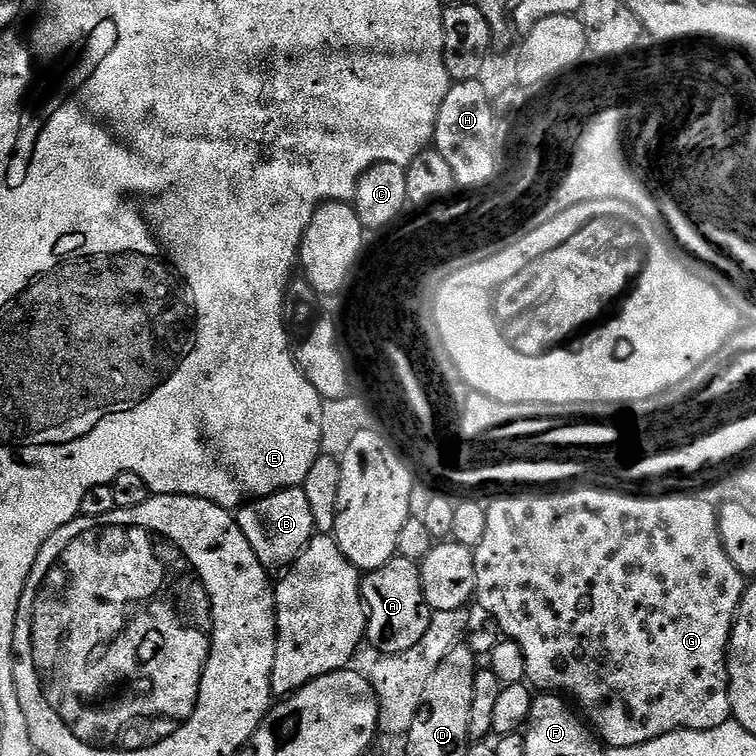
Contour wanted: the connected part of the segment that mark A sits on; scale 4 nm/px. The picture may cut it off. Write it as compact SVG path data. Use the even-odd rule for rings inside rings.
M396 555L393 560L386 562L386 566L367 573L361 579L360 593L364 599L364 611L368 614L366 640L377 648L381 657L409 650L426 634L433 611L428 607L426 594L422 590L420 565L417 561Z

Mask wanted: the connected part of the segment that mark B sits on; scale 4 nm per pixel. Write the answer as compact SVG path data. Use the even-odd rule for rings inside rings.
M303 487L287 488L247 501L235 513L235 518L242 534L246 534L246 542L250 542L250 550L254 550L258 562L262 562L265 572L269 574L280 574L287 570L316 532L314 514L310 514L310 501Z

